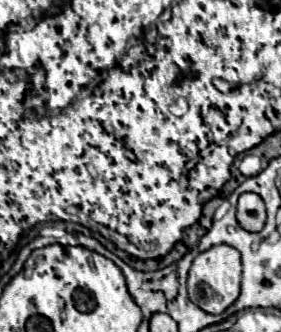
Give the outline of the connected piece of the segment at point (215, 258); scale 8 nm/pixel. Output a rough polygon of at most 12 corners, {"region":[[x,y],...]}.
{"region":[[226,243],[198,253],[188,295],[224,313],[240,295],[240,253]]}

